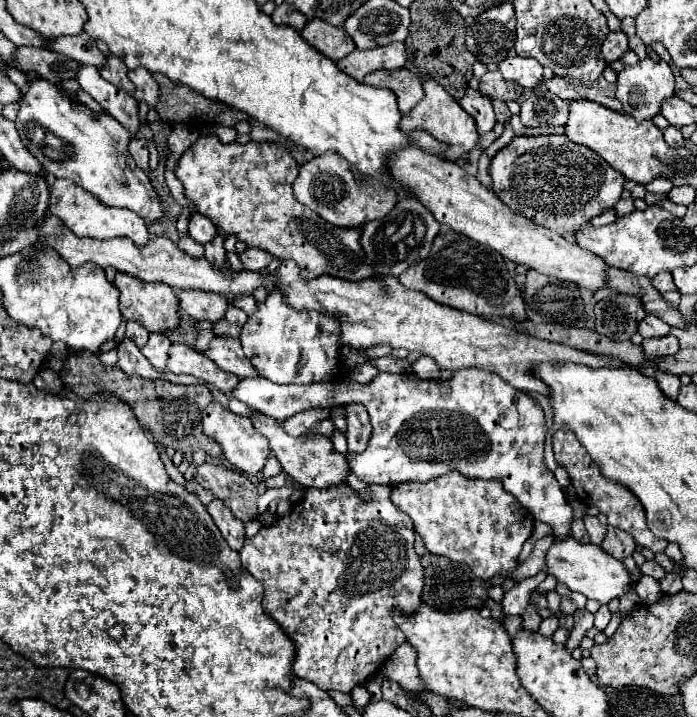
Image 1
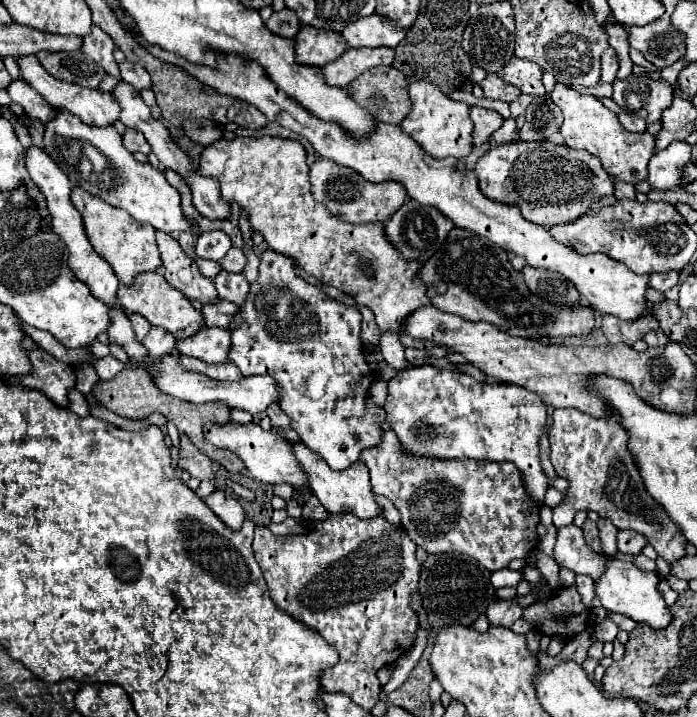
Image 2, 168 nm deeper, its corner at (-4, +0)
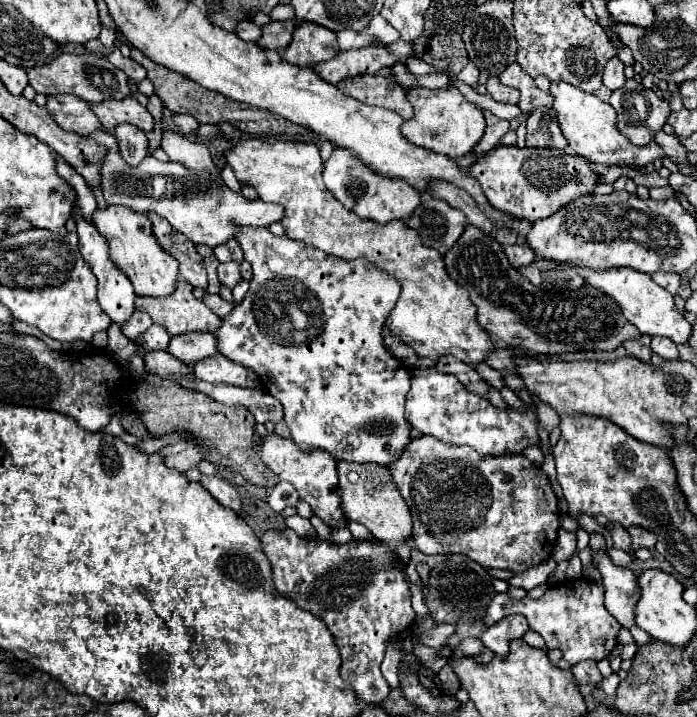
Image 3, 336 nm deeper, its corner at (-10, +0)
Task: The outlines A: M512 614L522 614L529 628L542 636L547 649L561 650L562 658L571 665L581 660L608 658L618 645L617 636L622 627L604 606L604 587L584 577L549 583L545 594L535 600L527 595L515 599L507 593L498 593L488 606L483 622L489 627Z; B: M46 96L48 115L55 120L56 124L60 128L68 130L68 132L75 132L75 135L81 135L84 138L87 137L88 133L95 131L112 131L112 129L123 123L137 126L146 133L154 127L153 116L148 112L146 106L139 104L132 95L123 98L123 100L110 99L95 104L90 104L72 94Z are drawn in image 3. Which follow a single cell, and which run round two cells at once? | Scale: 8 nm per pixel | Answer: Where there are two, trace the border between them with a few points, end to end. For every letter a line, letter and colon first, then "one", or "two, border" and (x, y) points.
A: one
B: two, border (91, 104), (91, 111), (99, 120), (104, 130)

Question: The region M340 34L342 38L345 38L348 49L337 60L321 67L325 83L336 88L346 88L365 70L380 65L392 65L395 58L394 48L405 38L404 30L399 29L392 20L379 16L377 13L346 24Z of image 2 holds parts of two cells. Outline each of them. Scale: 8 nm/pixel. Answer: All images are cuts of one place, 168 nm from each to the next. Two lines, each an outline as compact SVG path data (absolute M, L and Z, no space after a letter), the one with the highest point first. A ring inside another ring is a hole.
M374 13L353 23L345 25L342 38L345 38L348 48L360 49L363 47L396 48L405 38L405 32L398 28L392 20Z
M389 47L348 48L337 60L321 67L321 71L328 86L346 88L365 70L380 65L392 65L394 58L395 51Z

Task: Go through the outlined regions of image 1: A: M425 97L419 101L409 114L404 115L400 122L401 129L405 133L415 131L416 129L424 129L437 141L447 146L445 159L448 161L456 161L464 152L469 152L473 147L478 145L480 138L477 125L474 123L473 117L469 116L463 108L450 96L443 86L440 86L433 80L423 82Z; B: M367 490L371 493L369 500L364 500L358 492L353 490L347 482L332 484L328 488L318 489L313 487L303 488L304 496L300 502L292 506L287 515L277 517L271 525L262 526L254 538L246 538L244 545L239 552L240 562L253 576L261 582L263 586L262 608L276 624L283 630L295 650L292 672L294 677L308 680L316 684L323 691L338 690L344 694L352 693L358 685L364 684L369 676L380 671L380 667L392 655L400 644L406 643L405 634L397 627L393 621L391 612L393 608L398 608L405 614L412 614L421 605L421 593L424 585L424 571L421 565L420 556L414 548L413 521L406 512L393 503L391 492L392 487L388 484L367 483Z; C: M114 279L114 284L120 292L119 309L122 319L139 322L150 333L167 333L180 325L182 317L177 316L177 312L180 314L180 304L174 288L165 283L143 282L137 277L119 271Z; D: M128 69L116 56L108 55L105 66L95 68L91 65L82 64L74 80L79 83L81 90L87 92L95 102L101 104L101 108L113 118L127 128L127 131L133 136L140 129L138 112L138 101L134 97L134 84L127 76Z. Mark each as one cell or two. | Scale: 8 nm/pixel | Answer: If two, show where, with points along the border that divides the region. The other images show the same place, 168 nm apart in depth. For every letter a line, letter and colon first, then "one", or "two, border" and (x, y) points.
A: one
B: one
C: one
D: two, border (99, 69), (98, 72), (105, 79), (133, 97)

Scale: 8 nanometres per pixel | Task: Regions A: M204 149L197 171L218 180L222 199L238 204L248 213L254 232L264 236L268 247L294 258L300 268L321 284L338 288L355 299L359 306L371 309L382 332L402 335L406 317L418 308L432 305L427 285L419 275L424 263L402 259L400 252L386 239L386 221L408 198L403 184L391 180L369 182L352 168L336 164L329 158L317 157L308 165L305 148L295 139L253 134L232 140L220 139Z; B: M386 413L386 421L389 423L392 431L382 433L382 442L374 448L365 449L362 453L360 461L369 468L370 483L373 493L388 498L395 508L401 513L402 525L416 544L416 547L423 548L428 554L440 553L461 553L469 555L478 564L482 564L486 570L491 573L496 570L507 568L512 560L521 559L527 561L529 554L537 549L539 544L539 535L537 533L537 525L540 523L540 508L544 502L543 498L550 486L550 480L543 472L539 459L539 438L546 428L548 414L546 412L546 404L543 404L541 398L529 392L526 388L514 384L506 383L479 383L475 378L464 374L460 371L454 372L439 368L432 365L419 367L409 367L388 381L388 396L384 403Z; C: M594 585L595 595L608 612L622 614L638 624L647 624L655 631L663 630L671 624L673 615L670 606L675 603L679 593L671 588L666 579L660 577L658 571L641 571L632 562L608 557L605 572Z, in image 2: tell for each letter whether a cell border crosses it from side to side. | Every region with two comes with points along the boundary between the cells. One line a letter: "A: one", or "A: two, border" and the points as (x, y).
A: two, border (310, 165), (308, 172), (310, 194), (334, 215), (351, 223), (375, 221), (384, 223)
B: two, border (391, 431), (408, 454), (508, 460), (520, 472), (525, 490), (541, 504)
C: two, border (662, 578), (657, 586), (669, 607)

